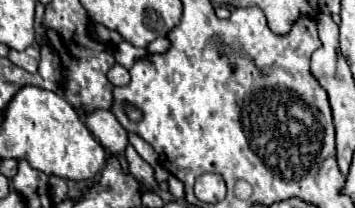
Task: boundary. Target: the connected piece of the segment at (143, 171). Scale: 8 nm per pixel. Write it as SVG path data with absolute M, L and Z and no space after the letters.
M126 147L126 153L124 153L126 161L128 161L128 167L130 167L130 173L146 187L146 189L152 189L156 191L158 189L158 183L154 179L154 169L134 151L134 147Z

